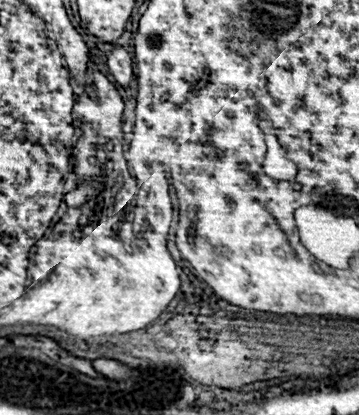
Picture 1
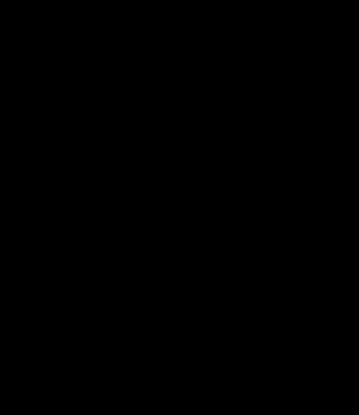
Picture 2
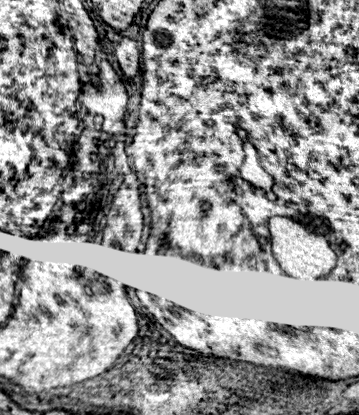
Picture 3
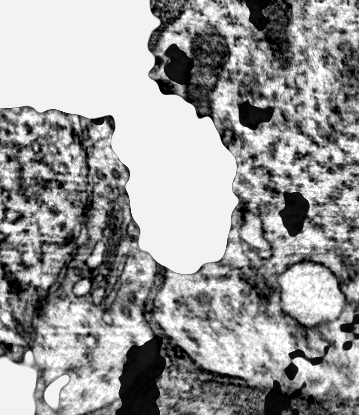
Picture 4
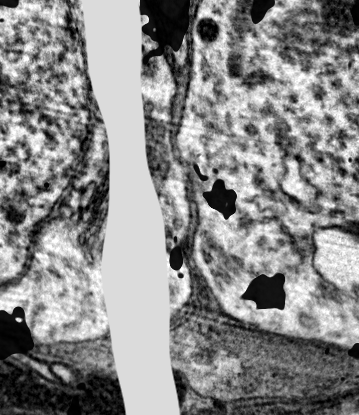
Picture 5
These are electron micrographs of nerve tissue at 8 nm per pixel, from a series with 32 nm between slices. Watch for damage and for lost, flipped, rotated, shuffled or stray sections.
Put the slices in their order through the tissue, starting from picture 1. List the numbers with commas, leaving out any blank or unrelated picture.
1, 3, 5, 4

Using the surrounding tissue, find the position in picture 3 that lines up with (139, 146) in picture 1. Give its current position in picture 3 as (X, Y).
(141, 140)

